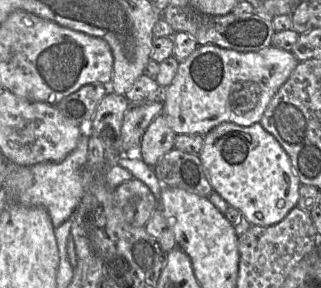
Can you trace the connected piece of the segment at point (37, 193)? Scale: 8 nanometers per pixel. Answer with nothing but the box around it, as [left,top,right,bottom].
[19,124,92,228]

